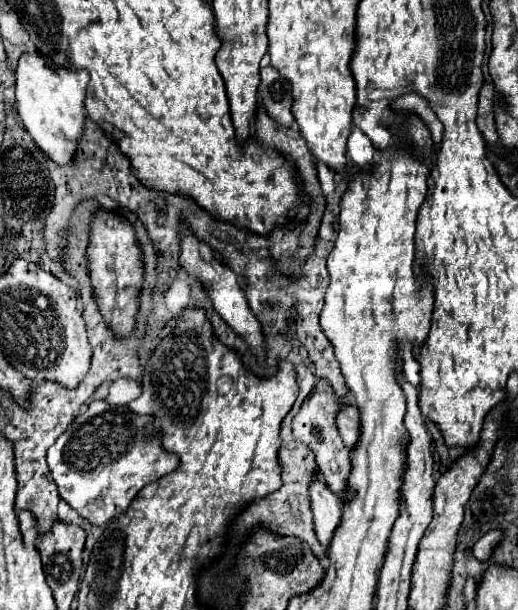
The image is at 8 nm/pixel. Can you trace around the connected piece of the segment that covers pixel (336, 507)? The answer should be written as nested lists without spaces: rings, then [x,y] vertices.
[[[315,478],[311,484],[311,500],[313,500],[313,518],[315,518],[315,534],[319,542],[329,548],[331,536],[341,522],[341,502],[337,496],[325,486],[323,480]]]

